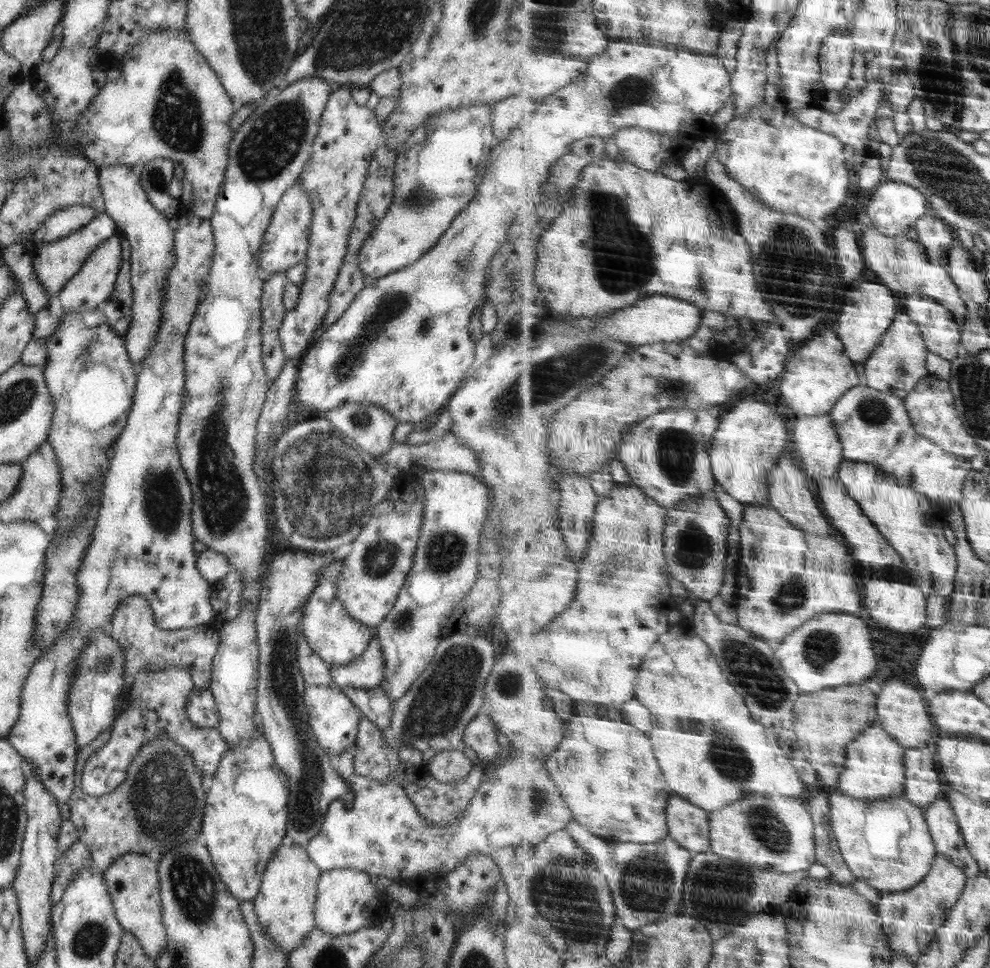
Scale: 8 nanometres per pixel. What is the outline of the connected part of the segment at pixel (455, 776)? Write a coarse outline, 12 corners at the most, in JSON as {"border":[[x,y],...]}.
{"border":[[443,750],[429,763],[438,782],[457,784],[472,764],[463,751]]}

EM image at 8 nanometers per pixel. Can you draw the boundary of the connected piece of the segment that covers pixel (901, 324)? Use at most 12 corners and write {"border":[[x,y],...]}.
{"border":[[902,312],[864,364],[866,384],[905,399],[928,373],[919,322]]}

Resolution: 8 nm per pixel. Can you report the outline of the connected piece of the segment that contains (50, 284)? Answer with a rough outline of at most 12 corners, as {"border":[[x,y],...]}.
{"border":[[105,212],[56,242],[30,247],[32,266],[57,296],[117,224]]}

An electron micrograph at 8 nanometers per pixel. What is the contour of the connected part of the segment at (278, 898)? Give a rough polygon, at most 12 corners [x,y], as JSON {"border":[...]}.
{"border":[[282,844],[253,903],[259,926],[292,952],[315,927],[321,870]]}

